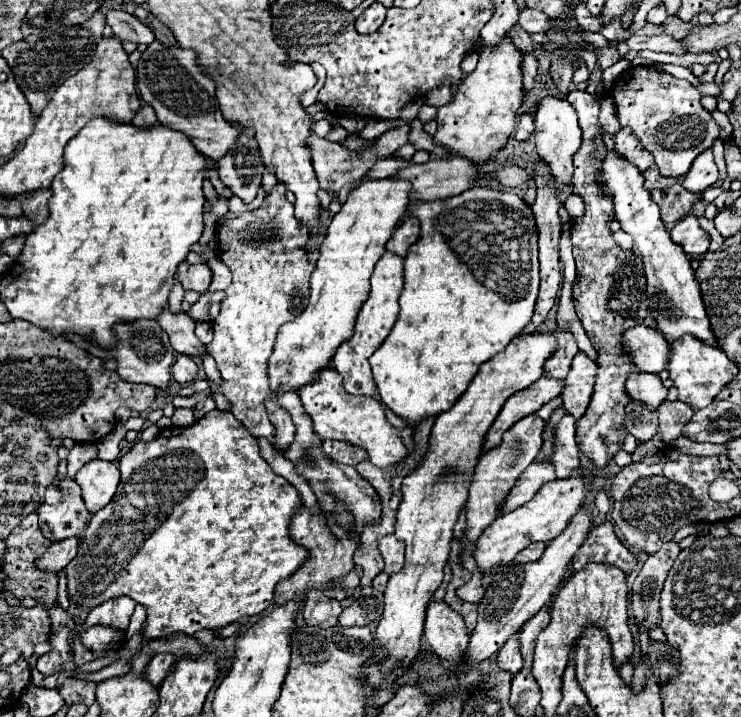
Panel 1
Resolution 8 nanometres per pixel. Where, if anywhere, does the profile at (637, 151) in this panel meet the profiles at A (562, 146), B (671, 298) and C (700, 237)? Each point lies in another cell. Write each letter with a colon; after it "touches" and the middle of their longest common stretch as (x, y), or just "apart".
A: apart
B: touches (628, 160)
C: apart

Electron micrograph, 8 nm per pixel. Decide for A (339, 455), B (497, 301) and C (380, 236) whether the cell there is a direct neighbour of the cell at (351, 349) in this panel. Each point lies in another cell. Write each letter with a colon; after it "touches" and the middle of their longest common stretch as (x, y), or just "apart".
A: apart
B: touches (390, 331)
C: touches (360, 307)

